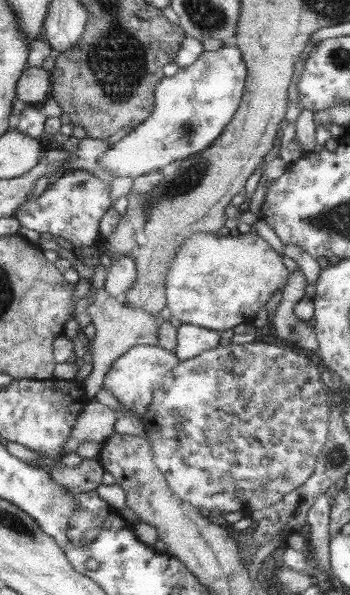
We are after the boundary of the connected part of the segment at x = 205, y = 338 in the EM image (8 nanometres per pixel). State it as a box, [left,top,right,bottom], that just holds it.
[176,323,221,361]

